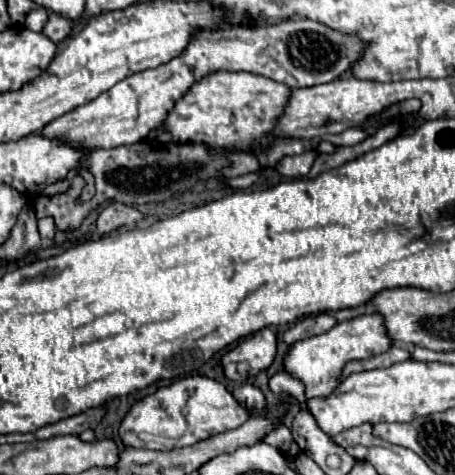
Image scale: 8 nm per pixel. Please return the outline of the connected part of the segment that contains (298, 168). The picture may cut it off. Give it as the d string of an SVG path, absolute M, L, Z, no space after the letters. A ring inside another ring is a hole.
M307 150L299 156L285 156L279 164L277 164L277 170L283 174L283 176L293 176L293 178L299 178L299 176L307 176L309 168L313 166L317 158L317 152L313 150Z

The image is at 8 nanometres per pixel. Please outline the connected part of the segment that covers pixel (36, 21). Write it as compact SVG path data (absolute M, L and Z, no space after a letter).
M37 8L37 10L29 12L29 16L25 20L25 26L29 30L33 30L33 32L41 32L43 26L45 26L45 22L47 22L47 10L45 8Z

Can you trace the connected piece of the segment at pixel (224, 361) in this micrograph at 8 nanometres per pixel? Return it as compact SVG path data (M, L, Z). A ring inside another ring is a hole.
M263 328L257 334L239 342L227 354L223 354L221 356L221 370L225 372L225 376L229 380L245 382L245 378L239 376L239 372L237 372L237 364L247 362L249 364L247 378L251 378L251 376L255 376L261 370L271 366L271 362L275 358L275 352L277 352L277 336L275 336L273 330Z

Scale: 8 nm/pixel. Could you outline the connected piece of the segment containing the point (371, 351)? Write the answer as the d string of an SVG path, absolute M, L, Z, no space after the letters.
M365 314L341 324L335 324L331 330L325 334L307 338L307 340L297 340L293 346L289 346L287 354L283 356L283 368L287 374L293 378L301 380L305 384L305 396L315 398L315 396L329 396L341 376L343 366L349 360L359 360L359 358L371 358L375 354L381 354L389 350L391 338L385 332L383 318L379 314Z

